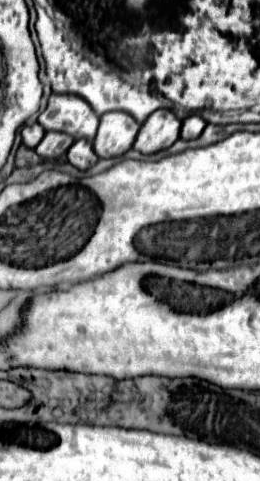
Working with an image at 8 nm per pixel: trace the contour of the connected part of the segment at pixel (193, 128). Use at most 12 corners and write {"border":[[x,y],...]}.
{"border":[[200,115],[182,123],[182,139],[196,139],[206,127]]}

